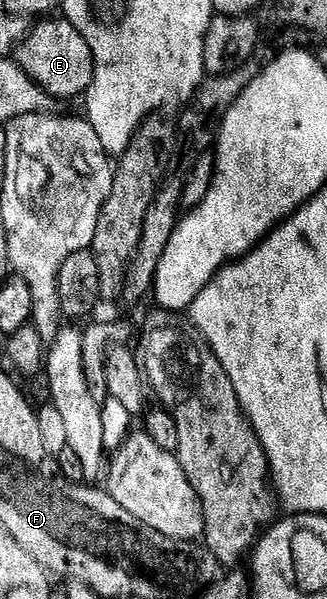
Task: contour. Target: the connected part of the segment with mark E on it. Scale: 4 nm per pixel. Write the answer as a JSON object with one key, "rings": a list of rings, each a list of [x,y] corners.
{"rings":[[[54,17],[39,21],[42,23],[39,26],[37,23],[18,45],[17,64],[41,90],[47,90],[56,99],[85,95],[86,89],[92,84],[94,57],[84,36],[80,36],[80,32],[76,32],[76,28],[65,17]]]}

